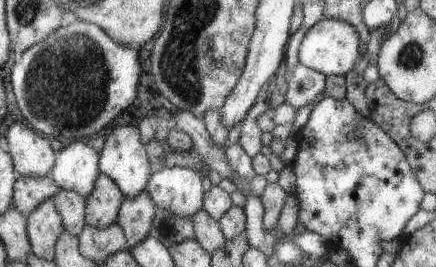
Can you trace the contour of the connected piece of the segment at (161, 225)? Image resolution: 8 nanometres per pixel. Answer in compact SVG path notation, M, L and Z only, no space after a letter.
M158 209L150 231L166 248L183 240L194 240L193 222L190 217L178 216L166 209Z

